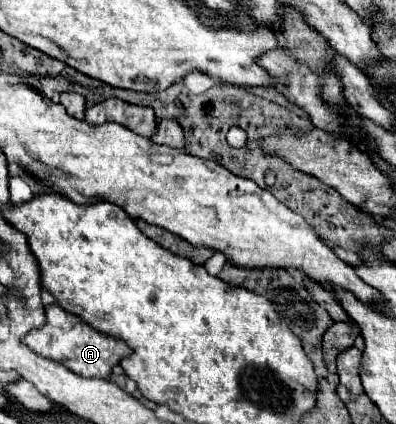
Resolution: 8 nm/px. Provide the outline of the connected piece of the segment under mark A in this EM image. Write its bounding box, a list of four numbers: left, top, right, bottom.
[23,304,131,378]

